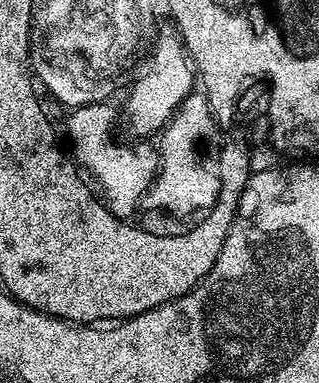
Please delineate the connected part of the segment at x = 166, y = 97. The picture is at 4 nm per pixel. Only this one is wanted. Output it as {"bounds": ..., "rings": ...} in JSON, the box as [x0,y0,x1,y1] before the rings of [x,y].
{"bounds":[126,25,196,133],"rings":[[[176,25],[164,28],[164,33],[158,41],[158,49],[154,57],[146,63],[142,77],[133,80],[128,93],[128,109],[126,115],[132,120],[134,131],[144,133],[152,127],[156,127],[166,115],[173,115],[179,103],[193,90],[196,81],[193,64],[189,58],[189,53],[178,33]]]}

